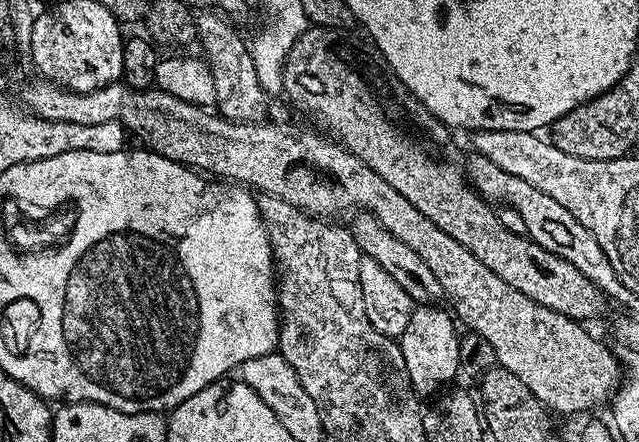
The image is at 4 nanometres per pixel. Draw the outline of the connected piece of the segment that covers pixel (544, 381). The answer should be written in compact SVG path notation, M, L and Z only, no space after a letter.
M33 80L28 84L30 86L22 92L20 101L41 118L63 120L69 124L117 122L132 137L134 134L135 137L142 138L145 141L142 143L148 149L167 160L175 160L179 164L209 176L216 176L221 180L244 184L254 191L263 190L261 192L264 195L283 200L311 216L333 216L329 214L341 214L352 206L358 206L356 208L358 211L372 214L381 222L383 229L389 230L391 236L395 236L395 240L403 240L403 244L407 244L411 252L419 252L423 264L427 264L427 268L435 272L441 285L442 295L447 302L449 298L448 305L455 311L460 325L474 334L487 336L491 348L495 348L497 365L519 376L519 380L523 380L523 384L527 384L533 395L554 415L585 414L593 409L596 411L604 407L611 396L616 394L623 377L623 367L616 353L612 354L599 339L592 338L581 327L584 325L578 319L563 316L523 296L523 292L511 288L507 280L499 280L499 276L495 276L495 272L491 272L491 268L487 268L487 264L483 264L479 256L471 256L471 252L467 252L467 248L463 248L459 240L451 240L451 236L447 236L443 228L427 220L427 216L423 216L423 212L419 212L419 208L415 208L415 204L411 204L407 196L395 192L395 188L391 188L391 184L387 184L387 180L383 180L379 172L375 172L332 137L316 129L304 130L301 126L292 126L289 122L272 122L272 120L233 122L230 118L221 117L212 109L196 106L187 100L179 100L179 96L171 96L171 92L166 90L156 88L136 90L125 85L121 80L107 84L103 88L95 88L91 92L75 92L48 80Z

